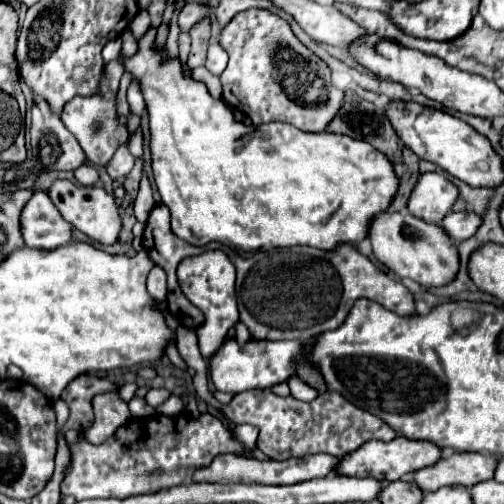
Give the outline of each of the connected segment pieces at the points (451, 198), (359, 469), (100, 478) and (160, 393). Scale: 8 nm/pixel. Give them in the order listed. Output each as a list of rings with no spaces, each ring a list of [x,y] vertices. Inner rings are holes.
[[[436,172],[420,174],[408,198],[408,212],[430,224],[440,224],[458,198],[458,188]]]
[[[398,436],[390,442],[372,440],[360,446],[360,450],[354,450],[346,454],[334,468],[334,474],[338,476],[356,476],[356,478],[374,478],[378,482],[394,482],[400,480],[408,472],[416,472],[420,468],[432,466],[440,458],[440,448],[432,446],[428,442],[412,442],[410,438]]]
[[[180,412],[176,416],[152,416],[152,418],[132,418],[128,424],[120,426],[104,444],[92,446],[84,440],[78,444],[72,444],[72,470],[60,484],[60,492],[64,496],[74,496],[76,500],[88,500],[88,498],[128,498],[136,494],[154,494],[158,490],[184,484],[184,480],[194,472],[196,468],[208,466],[218,454],[250,454],[256,450],[258,442],[258,430],[256,426],[236,426],[230,430],[222,424],[220,418],[212,414],[200,414],[194,418],[190,412]]]
[[[152,388],[152,390],[148,390],[148,394],[146,394],[146,402],[148,402],[152,408],[156,408],[156,406],[162,404],[168,396],[170,396],[168,390],[164,390],[164,388]]]

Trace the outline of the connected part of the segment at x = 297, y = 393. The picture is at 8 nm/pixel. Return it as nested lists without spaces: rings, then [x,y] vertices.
[[[292,378],[292,382],[288,384],[290,390],[292,390],[292,396],[296,400],[302,400],[302,402],[312,402],[316,396],[318,396],[318,390],[312,388],[310,384],[306,384],[304,380],[300,378]]]

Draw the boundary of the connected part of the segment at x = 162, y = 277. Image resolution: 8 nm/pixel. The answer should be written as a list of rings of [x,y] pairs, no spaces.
[[[154,266],[148,274],[148,292],[158,300],[166,298],[166,274],[160,266]]]

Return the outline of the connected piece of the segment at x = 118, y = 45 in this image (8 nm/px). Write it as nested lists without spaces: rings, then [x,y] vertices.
[[[116,38],[112,42],[108,42],[108,46],[104,46],[102,50],[102,56],[104,56],[104,62],[112,62],[112,60],[118,60],[122,54],[122,40]]]

